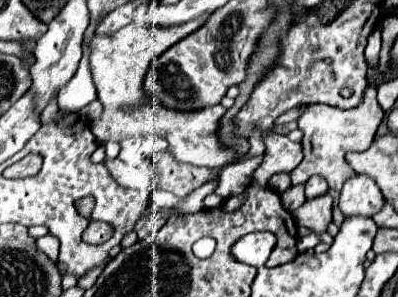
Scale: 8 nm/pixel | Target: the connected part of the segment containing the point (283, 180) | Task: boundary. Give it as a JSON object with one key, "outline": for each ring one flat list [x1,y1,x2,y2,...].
{"outline":[[281,172,281,174,275,174,275,176,271,176,271,180,269,180,269,186,271,186,273,190,277,190,277,192,285,192,285,190,291,186,289,174,287,174,287,172]]}

